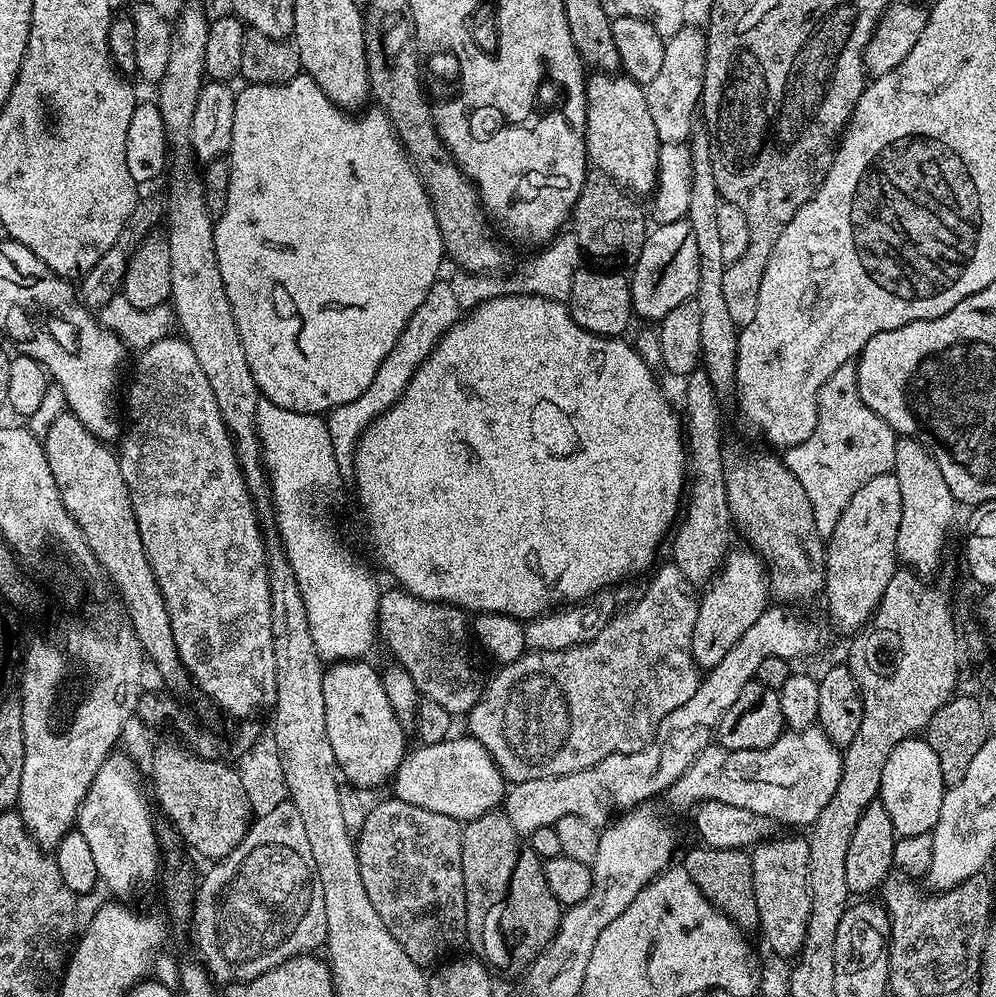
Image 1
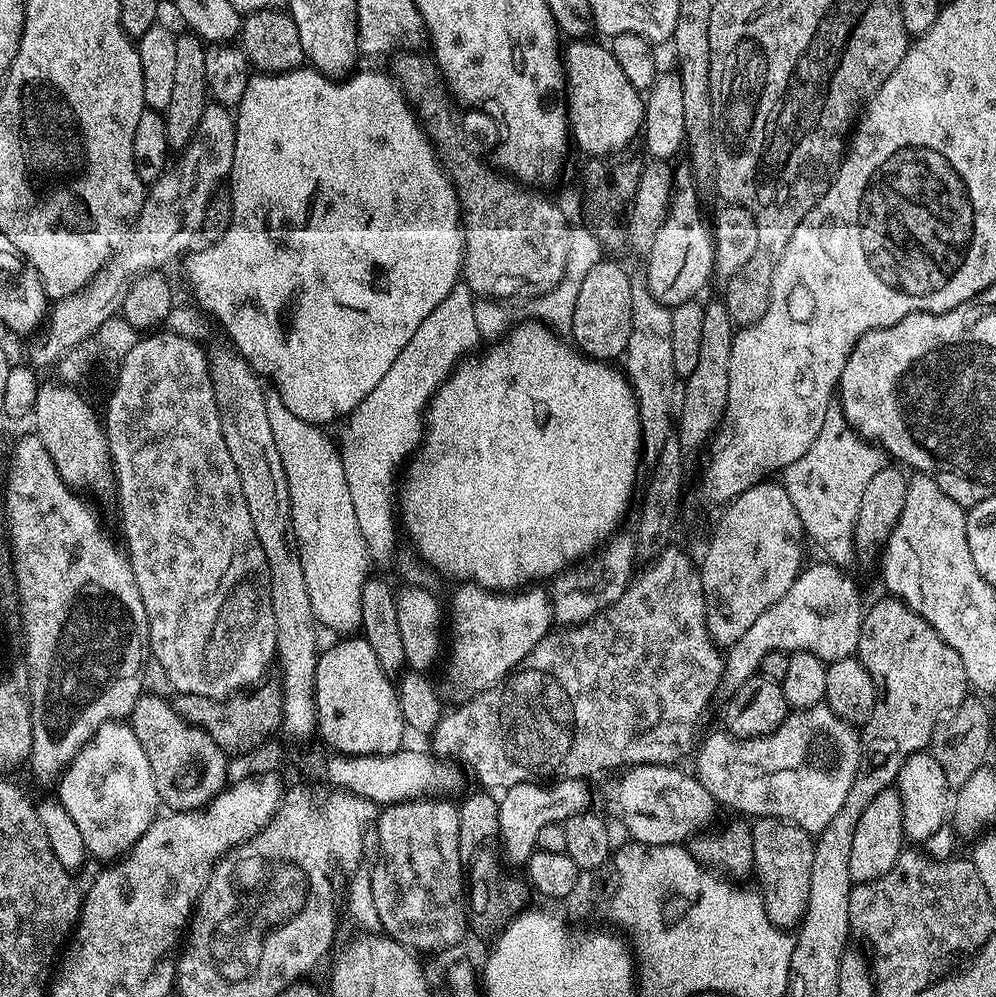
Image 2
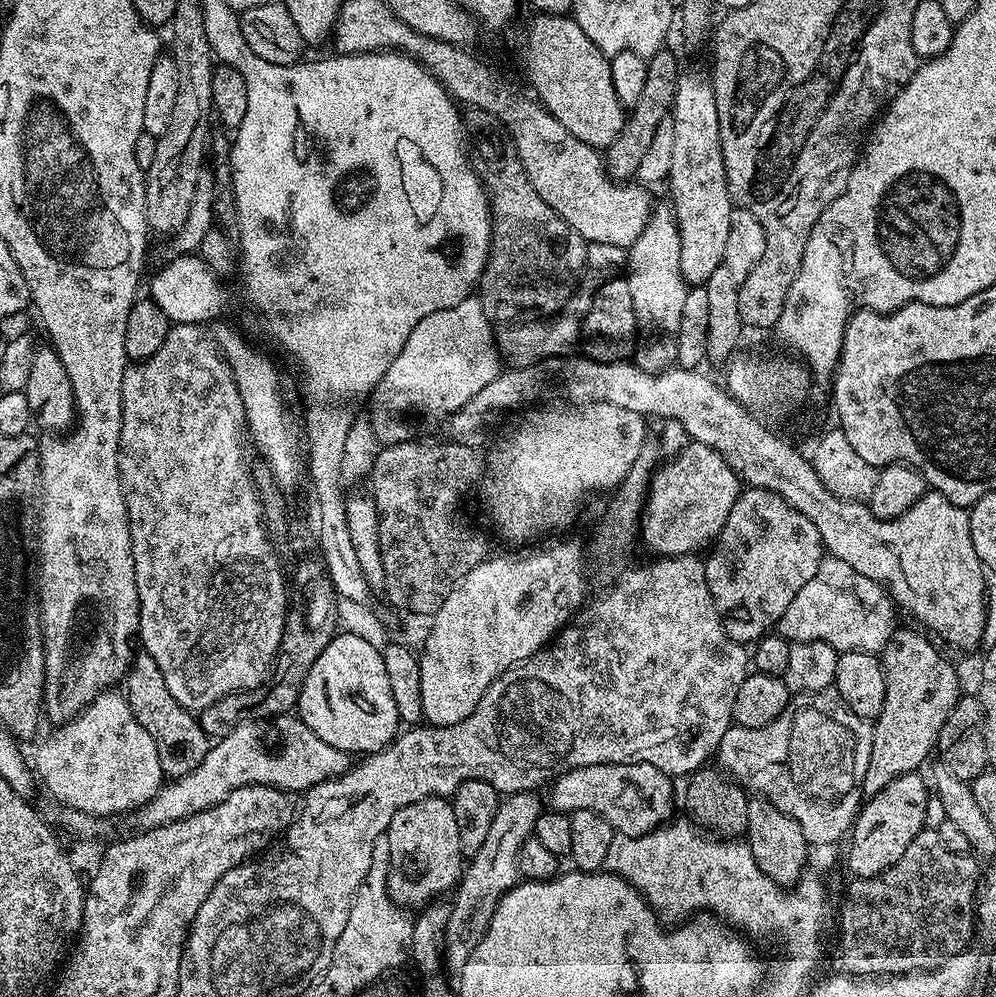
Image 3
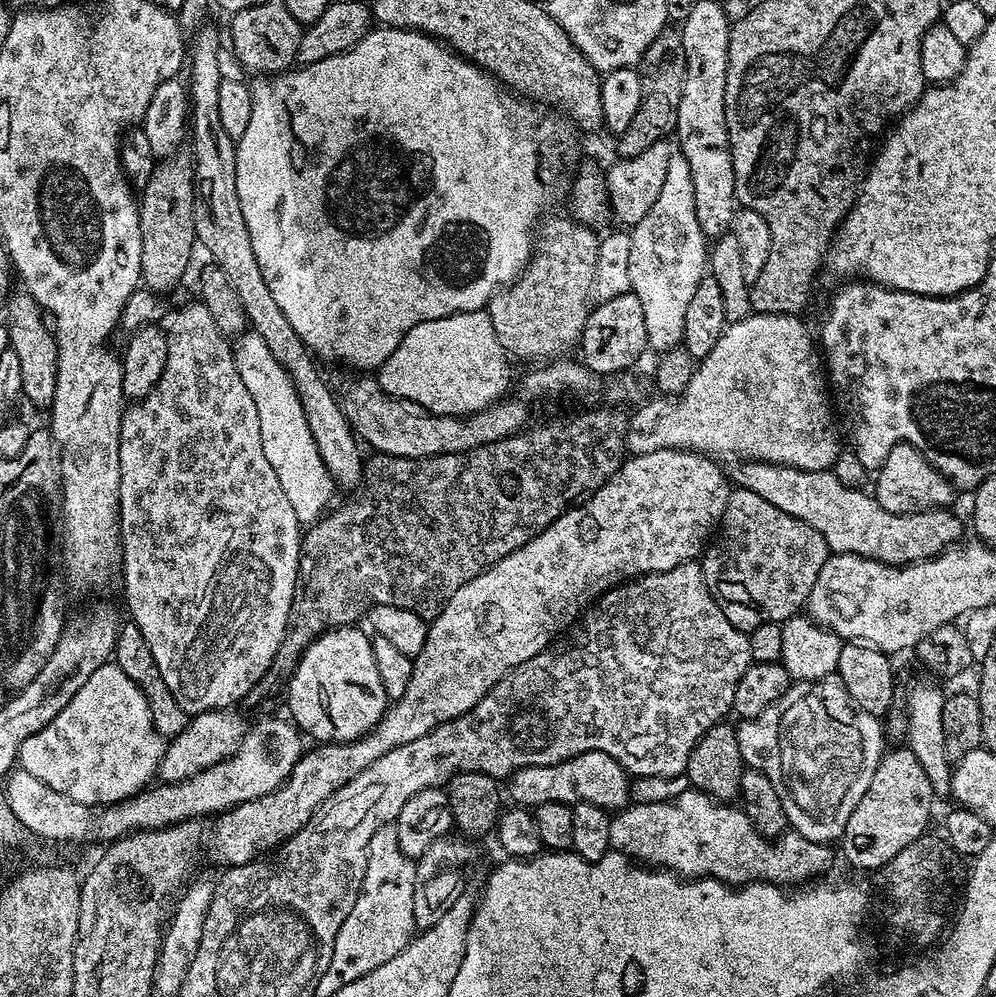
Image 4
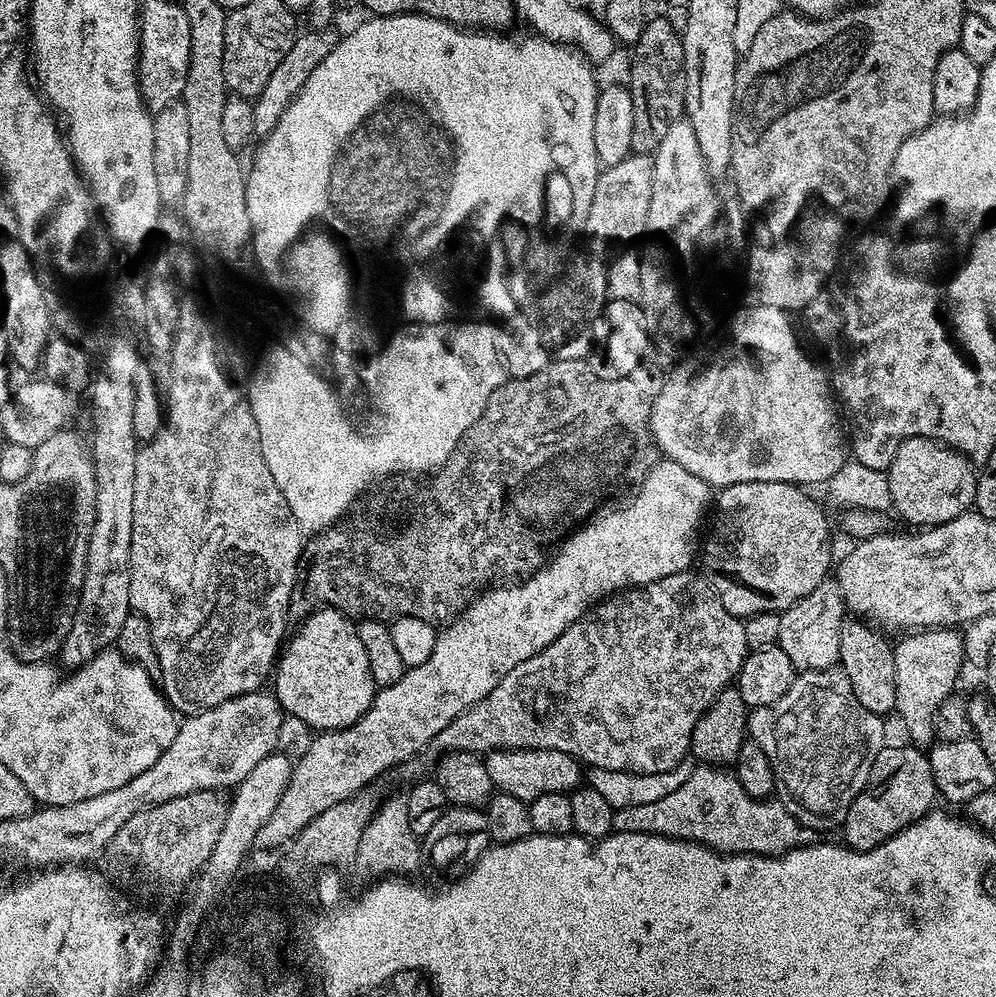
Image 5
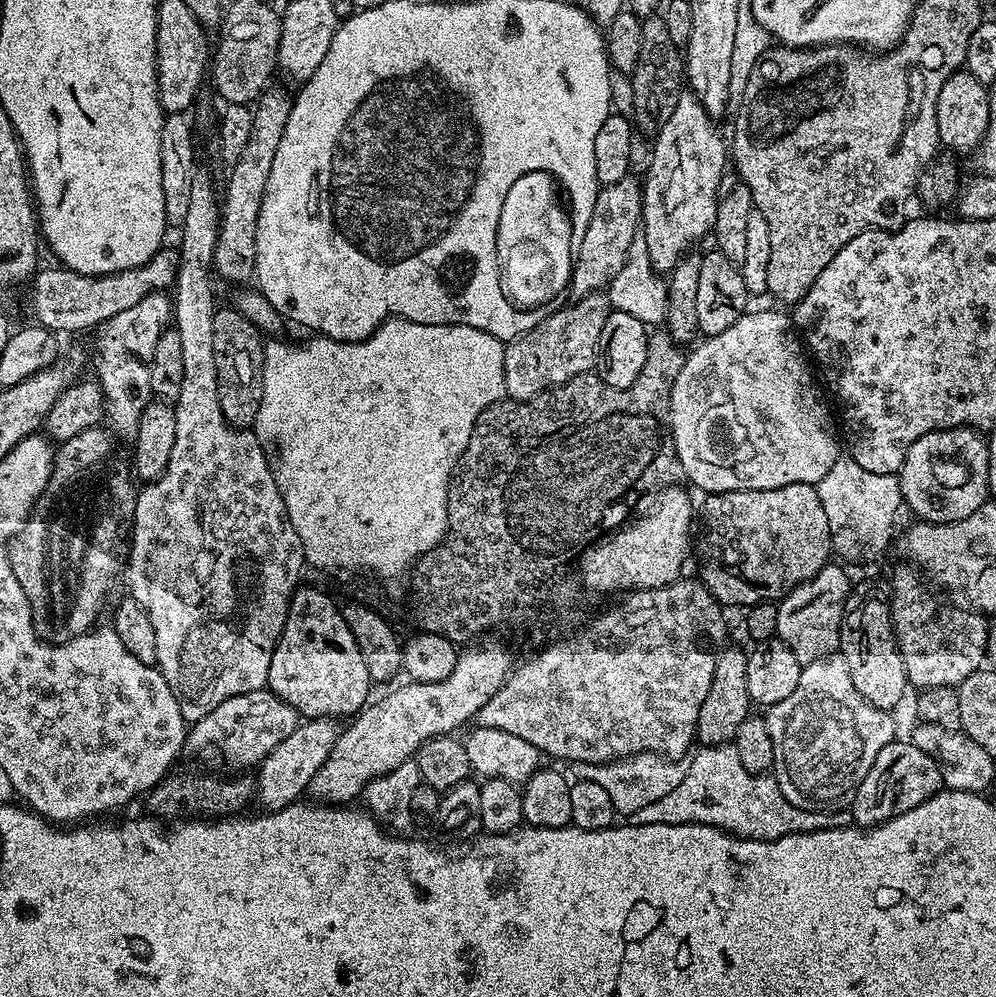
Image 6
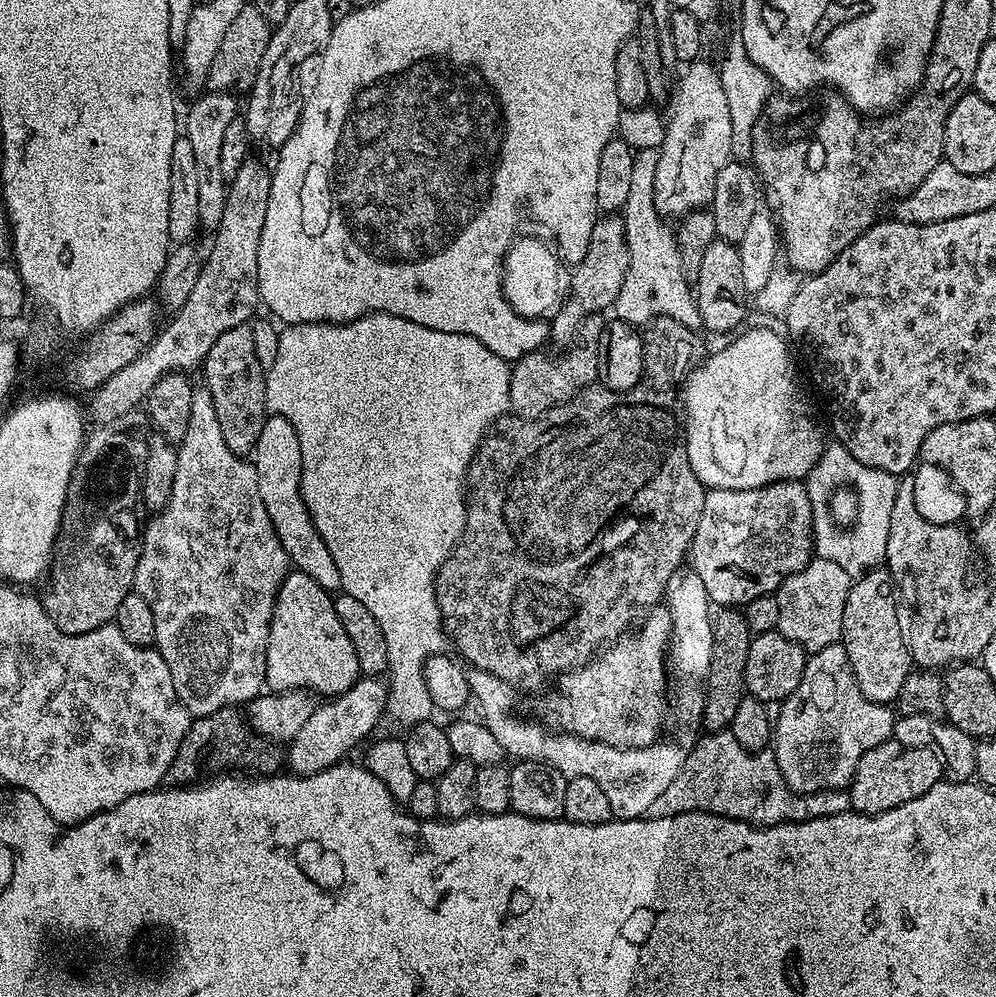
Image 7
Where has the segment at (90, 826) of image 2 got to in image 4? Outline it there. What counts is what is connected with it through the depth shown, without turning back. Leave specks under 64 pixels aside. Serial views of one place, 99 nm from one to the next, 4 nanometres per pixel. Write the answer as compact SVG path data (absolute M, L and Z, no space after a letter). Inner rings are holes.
M109 662L90 674L90 682L86 682L86 686L70 698L66 710L62 710L54 722L22 742L18 764L23 771L34 774L38 782L46 782L50 790L58 790L58 794L66 794L74 798L74 802L109 806L119 804L149 787L148 779L160 771L160 759L164 757L165 747L165 737L160 736L154 726L144 691L130 682L116 663Z

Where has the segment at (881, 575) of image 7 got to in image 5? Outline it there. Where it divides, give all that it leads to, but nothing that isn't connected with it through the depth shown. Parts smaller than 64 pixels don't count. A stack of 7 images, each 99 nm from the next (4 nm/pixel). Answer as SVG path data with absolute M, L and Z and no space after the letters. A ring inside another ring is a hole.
M859 618L845 619L840 635L840 658L839 667L850 678L850 686L854 690L854 698L866 710L873 712L875 716L887 717L887 712L891 713L896 706L896 695L894 694L894 654L892 653L893 645L888 644L889 637L881 629L871 625L867 620Z

